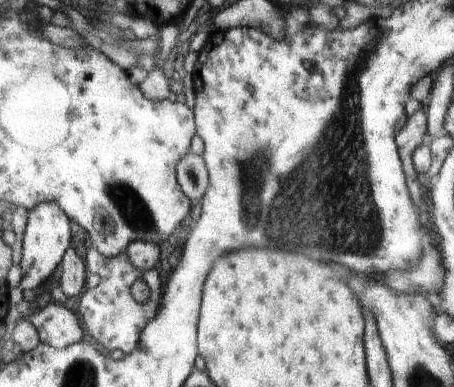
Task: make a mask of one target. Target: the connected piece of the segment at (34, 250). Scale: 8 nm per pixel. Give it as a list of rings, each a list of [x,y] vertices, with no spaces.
[[[45,202],[31,210],[23,244],[21,264],[23,280],[20,287],[34,290],[46,282],[60,268],[60,264],[62,265],[66,253],[72,246],[72,240],[74,240],[74,222],[60,204]]]

